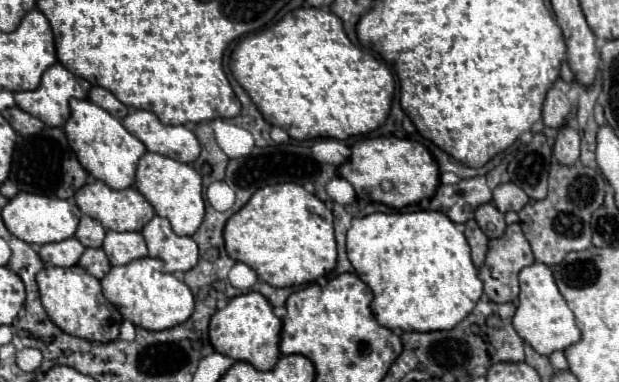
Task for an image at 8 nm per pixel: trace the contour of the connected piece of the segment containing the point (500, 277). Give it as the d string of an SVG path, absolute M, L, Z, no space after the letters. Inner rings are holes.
M519 223L507 225L505 233L497 239L489 239L489 251L485 257L483 267L479 267L479 279L483 281L483 293L489 297L489 301L495 303L507 303L507 301L515 301L519 295L519 283L517 283L517 273L527 267L533 265L535 257L531 253L531 247L519 227Z

